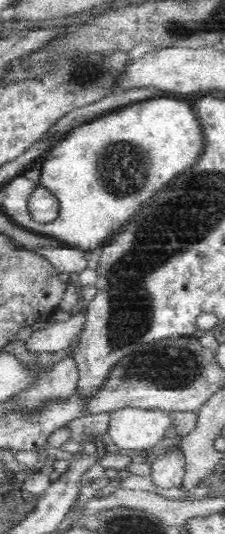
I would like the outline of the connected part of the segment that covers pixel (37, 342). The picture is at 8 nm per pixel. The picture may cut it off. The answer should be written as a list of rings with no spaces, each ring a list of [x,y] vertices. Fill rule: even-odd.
[[[73,310],[70,319],[65,322],[46,322],[38,326],[31,334],[31,339],[25,344],[28,353],[31,354],[34,351],[58,352],[72,347],[82,332],[86,319],[86,311]]]

